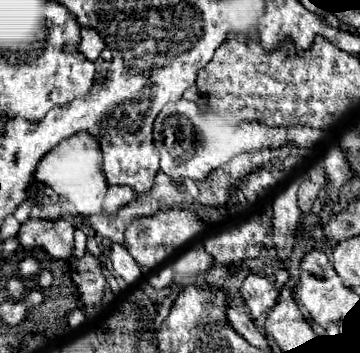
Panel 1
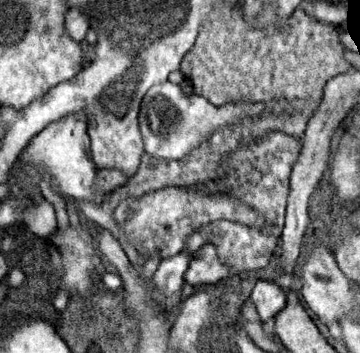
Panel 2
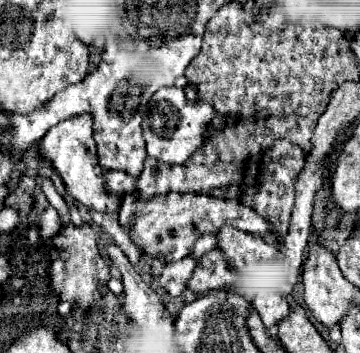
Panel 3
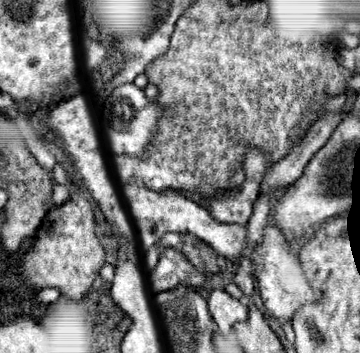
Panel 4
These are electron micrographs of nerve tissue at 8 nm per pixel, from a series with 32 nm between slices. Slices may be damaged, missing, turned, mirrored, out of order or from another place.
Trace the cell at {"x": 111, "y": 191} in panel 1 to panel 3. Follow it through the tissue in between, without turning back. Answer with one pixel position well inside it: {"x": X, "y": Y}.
{"x": 119, "y": 183}

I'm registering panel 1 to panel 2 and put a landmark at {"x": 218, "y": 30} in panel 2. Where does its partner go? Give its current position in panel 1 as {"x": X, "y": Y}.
{"x": 234, "y": 48}

